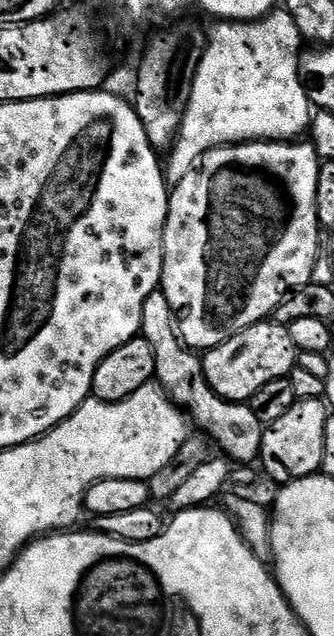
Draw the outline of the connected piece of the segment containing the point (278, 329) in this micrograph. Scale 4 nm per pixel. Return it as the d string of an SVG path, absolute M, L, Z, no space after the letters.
M265 320L254 324L230 340L211 347L203 355L204 381L218 397L225 398L227 402L247 403L258 388L270 384L270 380L287 378L296 369L298 351L294 340L290 340L287 325L277 322Z

